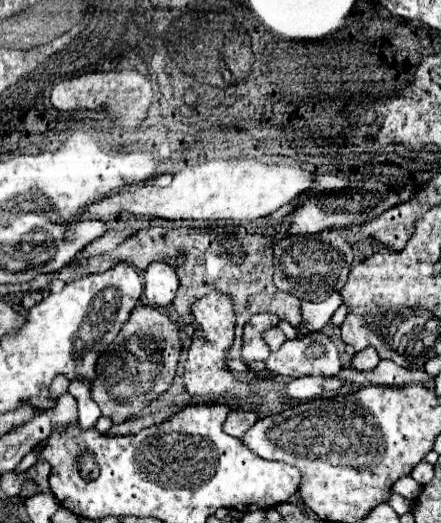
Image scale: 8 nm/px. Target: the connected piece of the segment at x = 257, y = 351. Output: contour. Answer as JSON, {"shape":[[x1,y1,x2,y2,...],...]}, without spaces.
{"shape":[[260,313,254,315,246,325,244,325,244,345,242,345,242,361,250,363,250,361,264,361,270,355,268,345,262,341,262,331,276,327,280,319,276,319,276,315,268,315,268,313]]}

